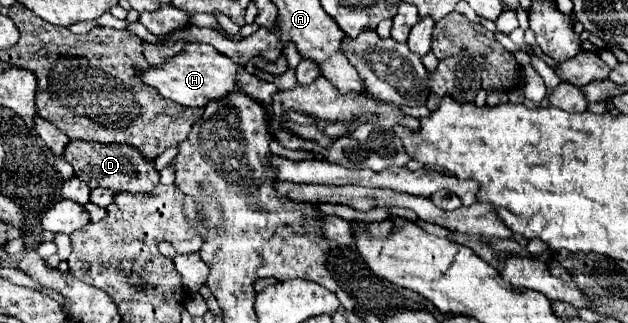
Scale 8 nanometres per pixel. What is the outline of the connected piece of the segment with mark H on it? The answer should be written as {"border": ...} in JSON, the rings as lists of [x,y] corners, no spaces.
{"border":[[[184,42],[184,50],[176,56],[170,56],[170,58],[164,58],[162,66],[148,66],[146,70],[136,70],[138,78],[156,88],[164,98],[170,98],[174,100],[176,104],[182,104],[182,106],[206,106],[210,100],[214,98],[222,98],[226,96],[228,92],[234,90],[234,84],[240,84],[242,90],[256,98],[258,102],[270,106],[272,102],[272,94],[278,90],[272,82],[264,82],[260,80],[258,76],[252,76],[248,74],[244,68],[236,66],[228,56],[220,54],[214,46],[210,44],[202,44],[202,42]]]}

